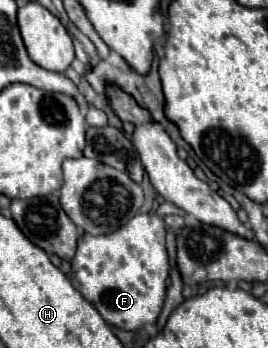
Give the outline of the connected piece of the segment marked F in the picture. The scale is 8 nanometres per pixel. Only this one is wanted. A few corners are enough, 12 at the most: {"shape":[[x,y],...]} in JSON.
{"shape":[[138,213],[82,235],[72,285],[106,323],[154,325],[166,225]]}

